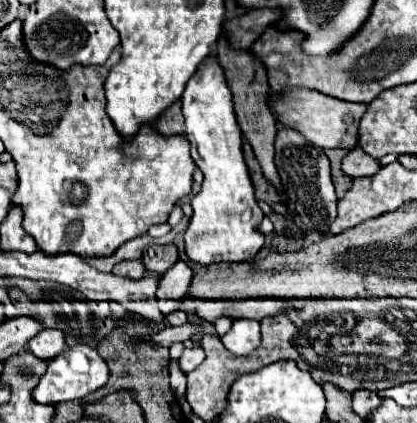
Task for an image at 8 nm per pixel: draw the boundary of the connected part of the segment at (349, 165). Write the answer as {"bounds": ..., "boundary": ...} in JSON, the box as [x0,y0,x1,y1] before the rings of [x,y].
{"bounds":[341,147,381,179],"boundary":[[[359,147],[351,149],[345,157],[343,157],[343,163],[341,163],[341,171],[353,179],[357,177],[369,177],[369,175],[375,175],[377,171],[381,169],[379,161],[377,159],[371,159],[367,153],[363,153]]]}

